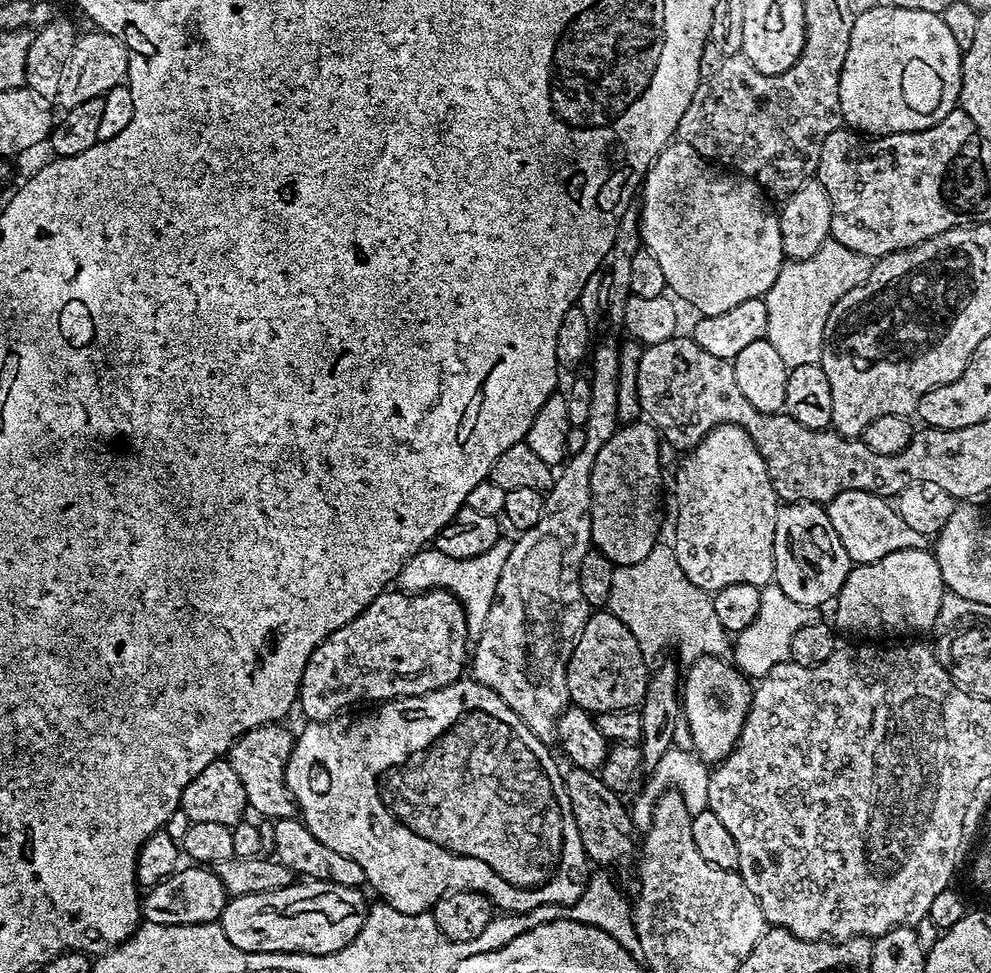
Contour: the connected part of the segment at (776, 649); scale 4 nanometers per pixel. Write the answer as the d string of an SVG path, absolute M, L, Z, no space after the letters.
M776 583L765 585L760 591L757 618L750 626L737 633L738 643L734 646L733 663L749 679L763 679L774 666L785 663L791 657L790 644L794 634L813 618L813 609L786 597Z

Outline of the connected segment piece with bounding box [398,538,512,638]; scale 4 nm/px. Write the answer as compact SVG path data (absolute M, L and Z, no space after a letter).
M501 538L482 554L474 558L450 558L450 554L442 554L434 546L425 546L404 563L398 577L399 591L415 594L440 588L459 598L464 613L468 616L468 635L475 638L482 634L486 626L486 618L490 618L490 606L496 597L498 578L502 578L502 566L506 566L506 558L510 558L511 543Z

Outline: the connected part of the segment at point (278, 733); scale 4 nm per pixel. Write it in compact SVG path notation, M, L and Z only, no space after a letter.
M273 722L263 724L254 730L246 730L228 748L226 758L230 766L242 781L246 789L246 802L256 816L265 820L290 820L297 815L296 799L286 786L286 762L292 753L294 732L287 728L287 723Z

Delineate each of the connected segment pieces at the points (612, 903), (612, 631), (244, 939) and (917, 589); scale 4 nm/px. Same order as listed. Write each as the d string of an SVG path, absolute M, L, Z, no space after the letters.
M589 875L588 882L584 886L584 892L572 904L543 904L529 912L519 914L500 914L489 922L490 934L492 936L480 936L488 942L492 948L500 948L507 940L518 938L522 934L526 934L526 930L530 930L539 924L548 924L551 920L573 920L579 924L589 924L595 928L600 928L604 932L610 934L610 938L614 938L614 942L618 942L627 952L633 954L639 953L640 946L638 944L638 934L634 930L634 922L632 921L632 907L629 897L624 897L620 893L620 888L608 876Z
M607 610L593 611L572 645L572 657L568 660L571 703L593 714L636 708L644 699L650 675L649 665L644 663L644 651L622 621Z
M301 879L282 890L274 890L266 894L246 894L229 899L224 913L219 918L226 938L238 950L247 952L291 952L293 954L314 954L325 956L342 950L362 930L364 920L368 916L369 901L364 901L363 891L350 886L338 886L325 880Z
M904 549L886 554L884 558L869 564L857 564L848 573L842 590L834 601L836 620L834 624L841 633L853 632L856 638L900 638L903 632L924 632L937 627L940 618L942 598L946 595L944 579L938 562L931 551L925 549Z

